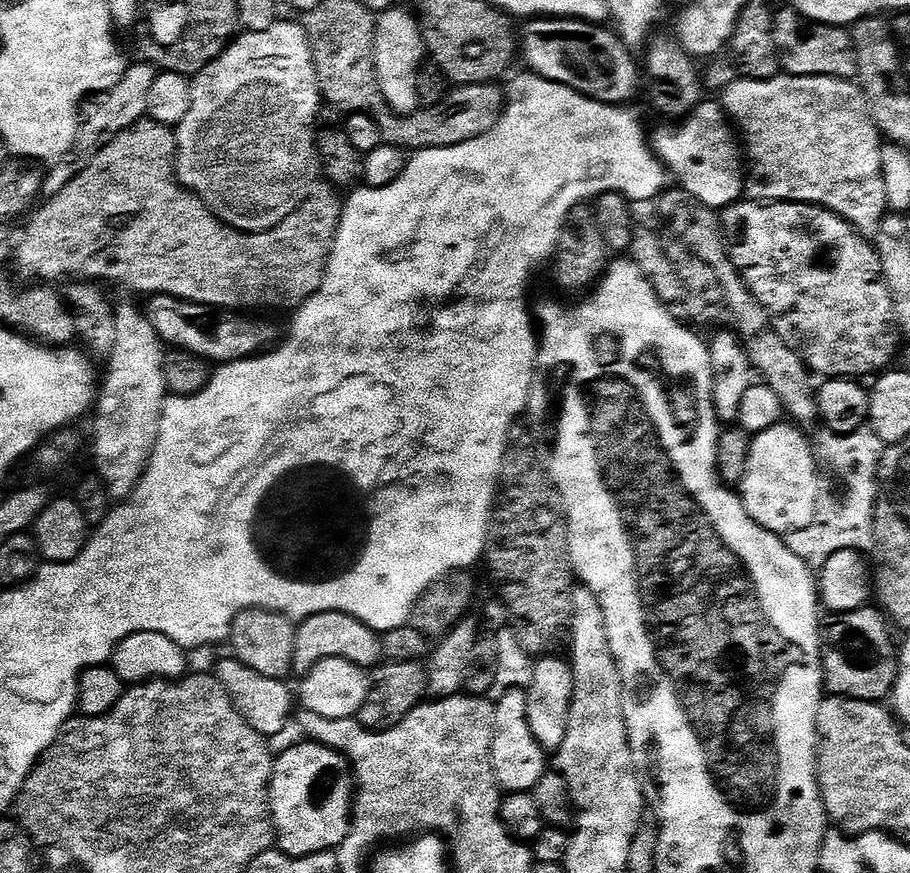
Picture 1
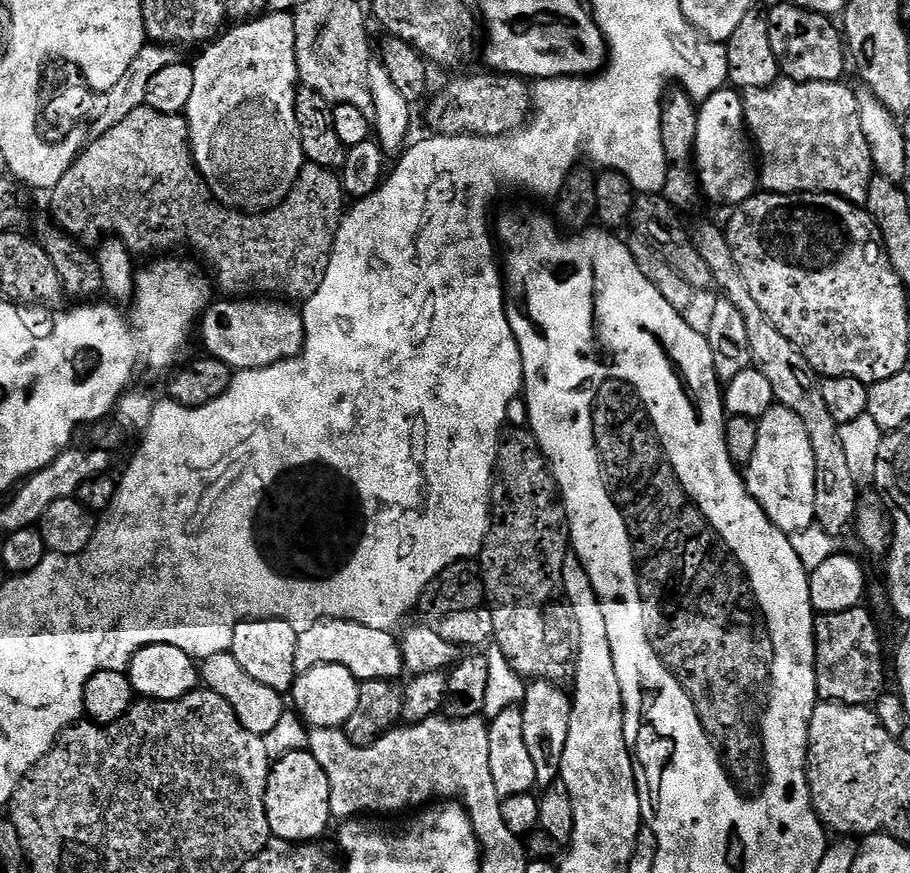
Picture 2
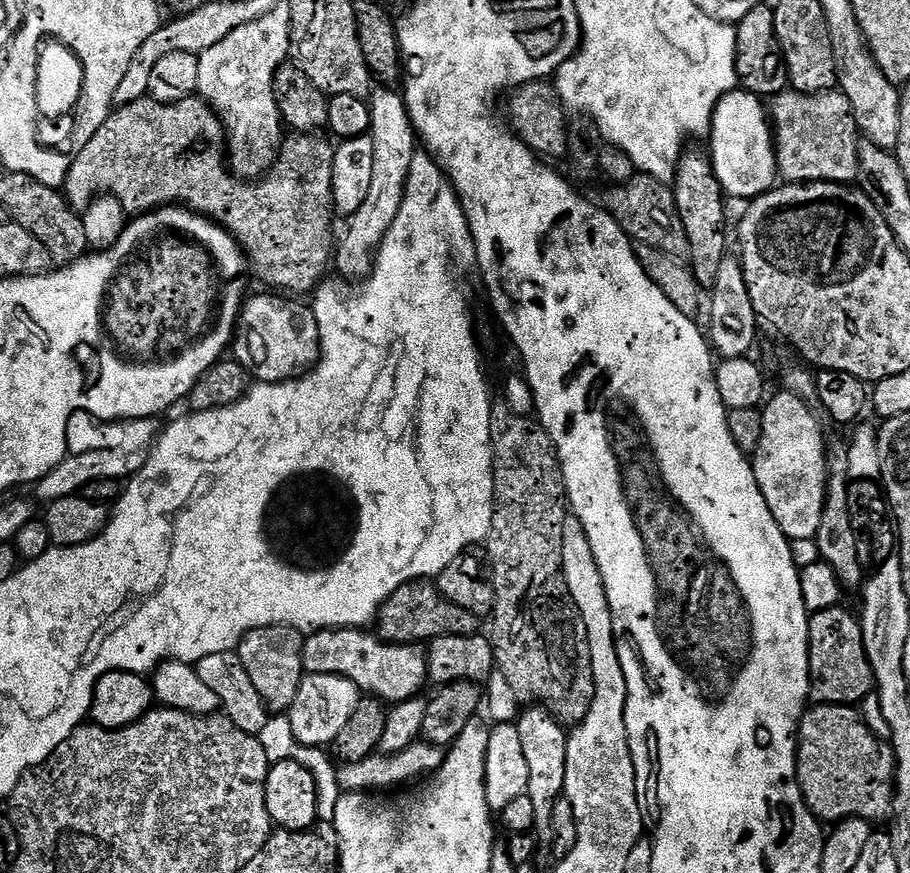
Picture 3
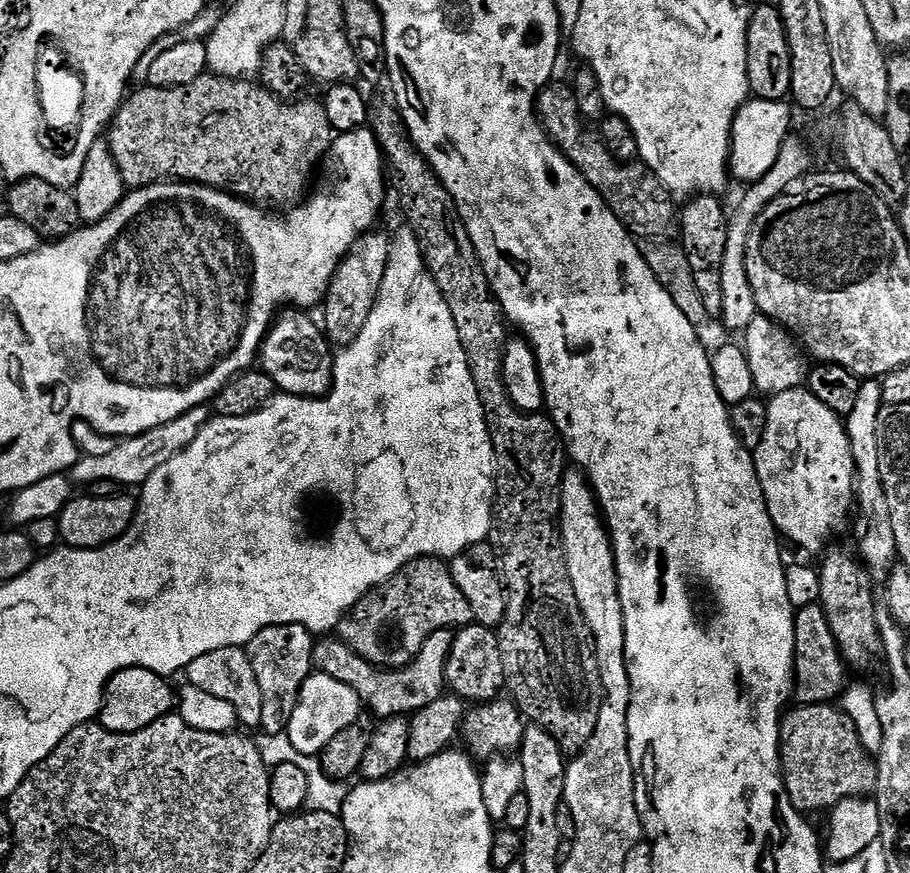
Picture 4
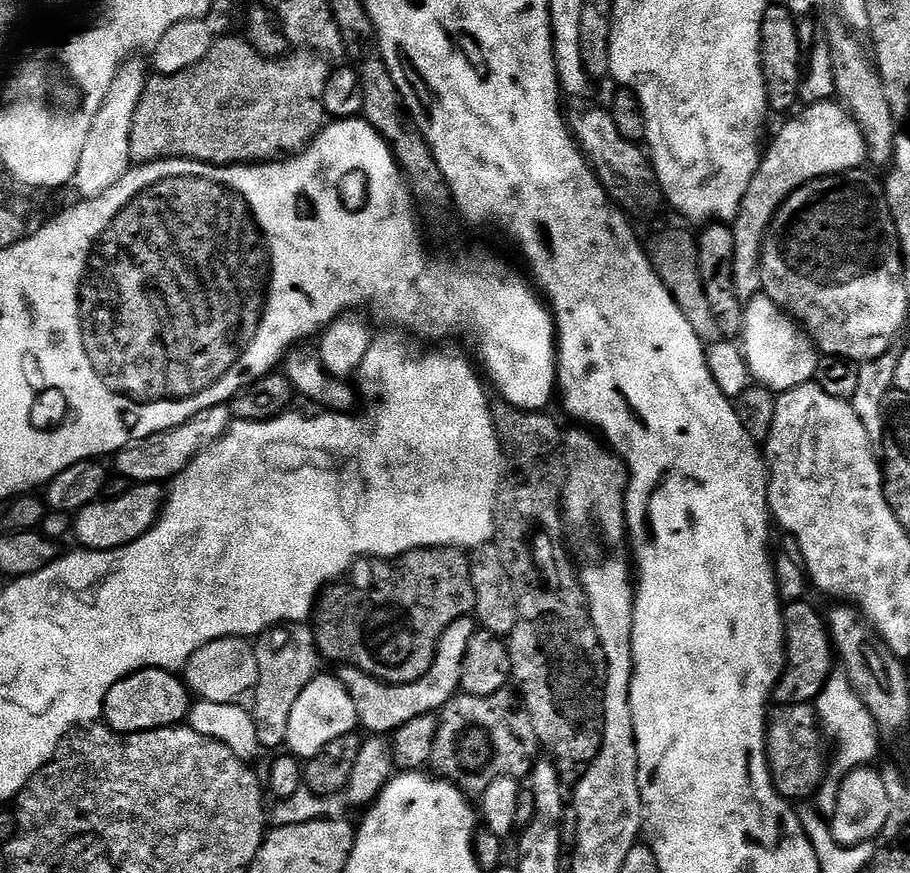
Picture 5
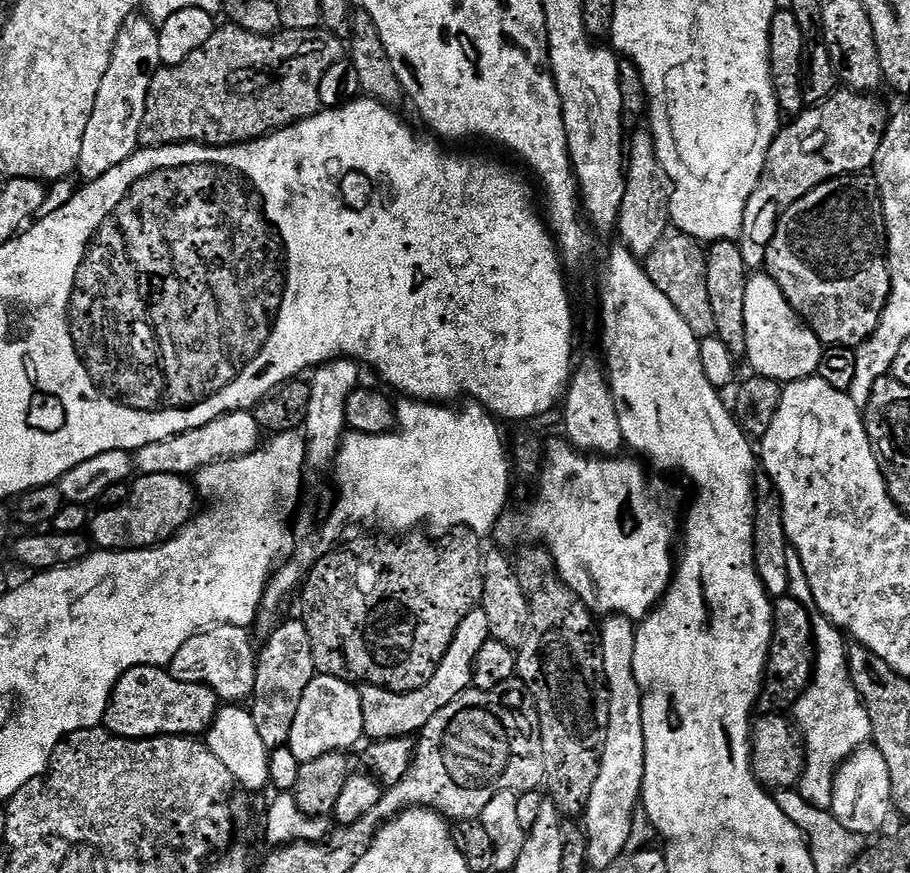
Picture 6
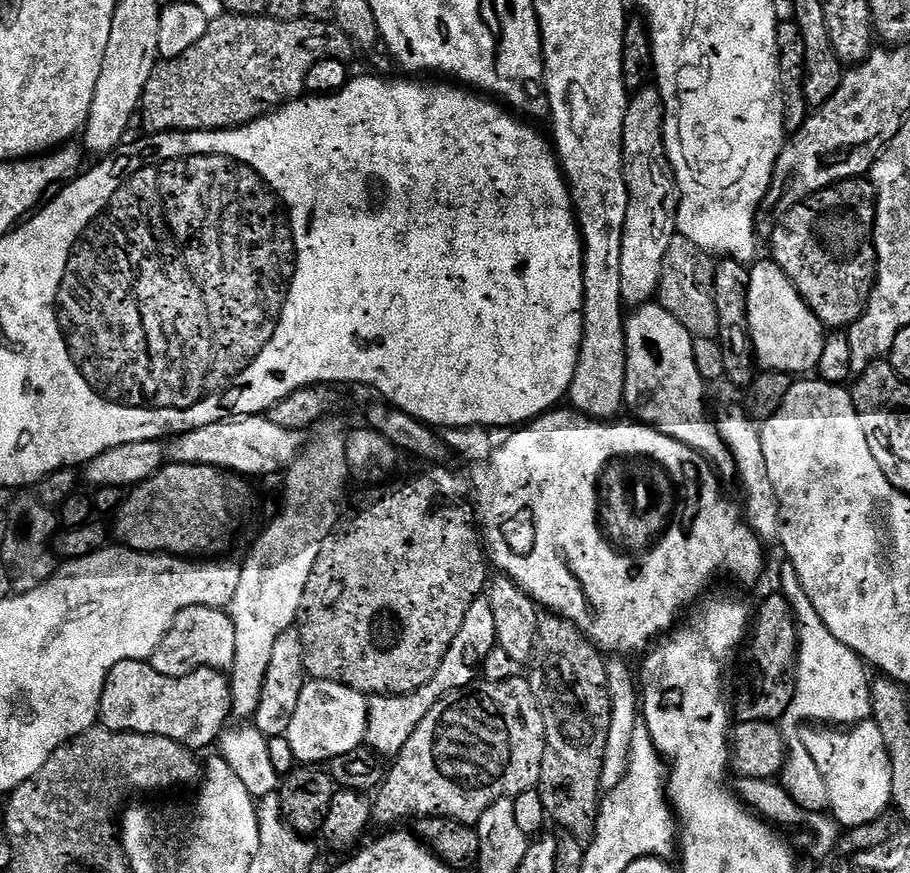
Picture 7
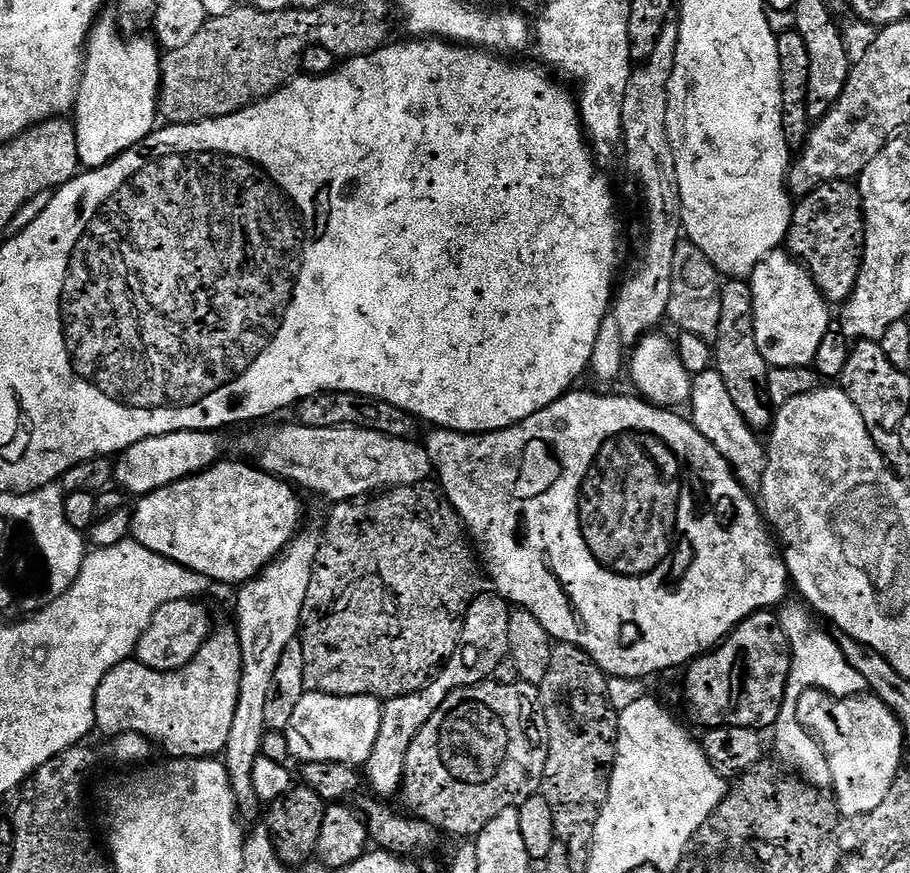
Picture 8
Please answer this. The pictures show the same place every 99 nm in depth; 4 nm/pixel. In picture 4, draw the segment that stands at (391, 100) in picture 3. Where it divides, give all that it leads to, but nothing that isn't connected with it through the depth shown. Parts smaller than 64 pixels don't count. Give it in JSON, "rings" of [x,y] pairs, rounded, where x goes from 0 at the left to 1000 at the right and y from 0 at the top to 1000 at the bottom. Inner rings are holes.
{"rings":[[[418,265],[401,266],[397,270],[386,289],[374,299],[367,318],[360,325],[360,333],[354,345],[354,375],[366,395],[377,396],[391,387],[398,373],[402,373],[402,364],[407,364],[407,355],[411,355],[413,342],[418,340],[418,329],[424,314],[429,288],[427,267]]]}

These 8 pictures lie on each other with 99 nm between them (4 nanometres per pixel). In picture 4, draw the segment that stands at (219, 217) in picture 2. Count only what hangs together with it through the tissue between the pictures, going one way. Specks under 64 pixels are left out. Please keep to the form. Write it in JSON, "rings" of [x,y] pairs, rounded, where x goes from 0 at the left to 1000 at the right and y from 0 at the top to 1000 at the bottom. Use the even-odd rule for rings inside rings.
{"rings":[[[225,85],[213,89],[213,94],[204,94],[204,99],[154,99],[147,105],[132,120],[116,151],[125,186],[130,186],[142,216],[159,215],[188,204],[244,215],[282,236],[321,236],[335,228],[345,198],[365,170],[367,152],[351,113],[313,117],[290,102],[289,96],[273,89],[254,92],[252,87]]]}

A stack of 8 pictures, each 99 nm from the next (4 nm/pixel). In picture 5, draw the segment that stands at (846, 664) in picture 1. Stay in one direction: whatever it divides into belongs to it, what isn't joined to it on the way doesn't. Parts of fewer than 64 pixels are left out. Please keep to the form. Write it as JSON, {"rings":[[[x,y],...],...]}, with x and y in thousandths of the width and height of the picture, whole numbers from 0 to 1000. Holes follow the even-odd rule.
{"rings":[[[887,686],[873,687],[863,691],[859,696],[862,703],[862,767],[857,771],[857,779],[853,784],[851,794],[854,808],[892,806],[900,800],[901,793],[910,781],[910,775],[916,769],[916,743],[907,707],[895,693],[888,691]]]}

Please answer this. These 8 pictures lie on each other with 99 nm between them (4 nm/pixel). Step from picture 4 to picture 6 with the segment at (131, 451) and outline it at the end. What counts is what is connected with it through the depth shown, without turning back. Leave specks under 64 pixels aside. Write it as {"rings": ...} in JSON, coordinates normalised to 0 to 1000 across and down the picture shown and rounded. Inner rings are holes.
{"rings":[[[276,471],[249,472],[235,479],[235,483],[226,483],[226,488],[218,488],[213,493],[204,493],[178,506],[165,506],[165,511],[149,514],[147,536],[155,545],[191,543],[207,548],[219,542],[220,537],[225,536],[226,533],[241,527],[274,522],[275,519],[282,517],[287,507],[286,499],[288,501],[287,491],[281,489],[281,479]]]}

